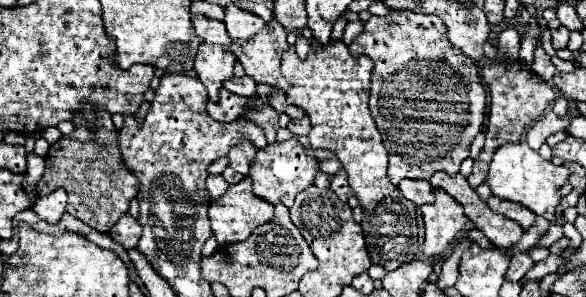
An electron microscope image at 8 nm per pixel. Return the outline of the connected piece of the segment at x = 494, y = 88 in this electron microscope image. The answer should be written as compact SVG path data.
M487 61L487 65L481 71L481 77L491 95L491 105L489 105L485 147L483 147L481 155L475 159L473 171L467 177L467 181L473 189L477 189L487 179L487 169L489 169L491 157L495 155L495 149L499 149L499 145L505 145L505 143L517 143L521 139L525 127L531 127L555 99L553 89L545 81L541 81L535 73L531 73L525 63L519 63L519 61L515 61L515 63Z

